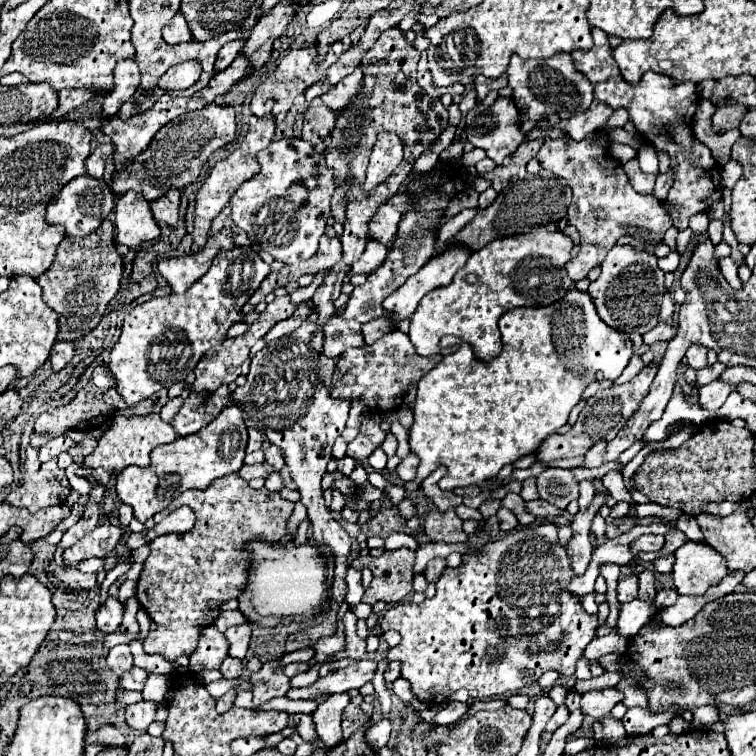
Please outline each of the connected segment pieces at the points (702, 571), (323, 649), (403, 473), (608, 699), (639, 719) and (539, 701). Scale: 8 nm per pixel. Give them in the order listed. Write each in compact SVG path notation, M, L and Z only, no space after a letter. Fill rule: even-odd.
M688 540L674 552L674 558L672 576L678 594L702 596L728 574L726 558L706 542Z
M342 602L340 610L338 610L338 630L336 630L336 634L324 636L324 638L320 638L318 642L314 642L314 644L310 646L310 648L314 650L314 656L306 662L310 668L312 668L312 666L316 666L316 668L322 666L326 660L330 660L332 656L336 656L336 652L344 650L344 646L346 646L346 634L344 634L342 616L344 616L346 610L348 610L348 604Z
M410 452L406 458L402 458L400 466L396 468L398 476L402 478L402 482L406 482L406 480L414 480L414 478L416 478L418 464L420 464L420 458L418 458L414 452Z
M608 688L608 690L588 691L586 694L582 694L582 714L594 719L600 718L600 715L606 716L607 714L602 713L605 712L604 709L596 708L610 708L610 704L616 704L616 702L620 702L620 700L622 700L622 696L620 696L620 692L618 692L616 688Z
M628 708L628 712L624 714L622 722L624 728L630 736L642 736L648 734L652 728L656 728L658 724L668 724L672 718L668 718L668 714L652 714L646 708Z
M542 694L534 700L534 714L532 714L532 724L528 730L524 740L530 736L530 746L540 746L540 736L546 728L546 722L552 718L552 714L556 712L556 704L552 702L552 698L548 694Z

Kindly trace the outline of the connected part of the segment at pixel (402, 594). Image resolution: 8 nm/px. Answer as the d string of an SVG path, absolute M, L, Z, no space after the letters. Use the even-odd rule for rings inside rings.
M408 548L386 550L380 556L358 556L354 560L354 568L360 570L368 566L374 574L374 584L364 592L362 602L376 604L378 600L400 602L412 592L412 562L414 552Z

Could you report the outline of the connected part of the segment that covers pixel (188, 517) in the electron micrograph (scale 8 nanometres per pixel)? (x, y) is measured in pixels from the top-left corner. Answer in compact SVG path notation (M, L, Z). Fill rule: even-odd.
M180 506L174 512L170 512L162 522L154 526L154 532L158 536L170 534L170 532L188 532L194 526L194 512L188 506Z

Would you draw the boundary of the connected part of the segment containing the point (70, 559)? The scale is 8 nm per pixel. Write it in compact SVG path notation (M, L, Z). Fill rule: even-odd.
M102 518L102 524L98 524L90 534L80 538L74 546L64 550L64 560L68 564L76 564L90 556L104 558L108 552L114 550L120 536L122 536L122 528L110 524L108 518Z

